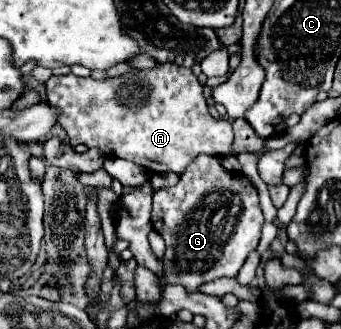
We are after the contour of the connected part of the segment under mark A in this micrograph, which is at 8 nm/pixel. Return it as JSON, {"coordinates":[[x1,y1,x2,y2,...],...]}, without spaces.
{"coordinates":[[160,64,154,70,136,70,132,74,124,74,118,78,94,80,94,78,78,78,74,74,52,76,46,82,48,102,52,106,60,106,60,126,70,134,72,146,86,144,88,148,96,146,106,156,116,156,122,160,130,160,150,174,174,172,182,174,196,158,196,154,212,154,224,156,232,146,232,124,224,120,214,120,208,114,208,106,204,100,204,88,190,68,180,68,176,64]]}

